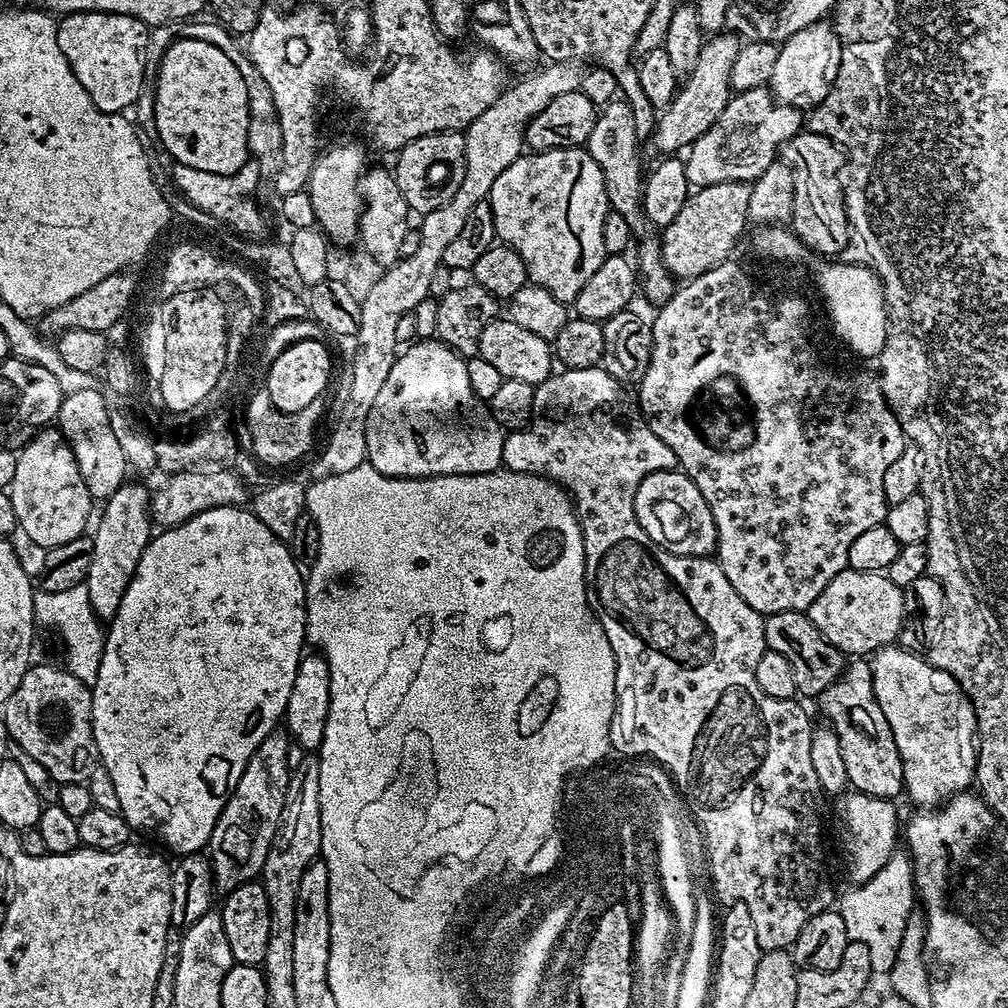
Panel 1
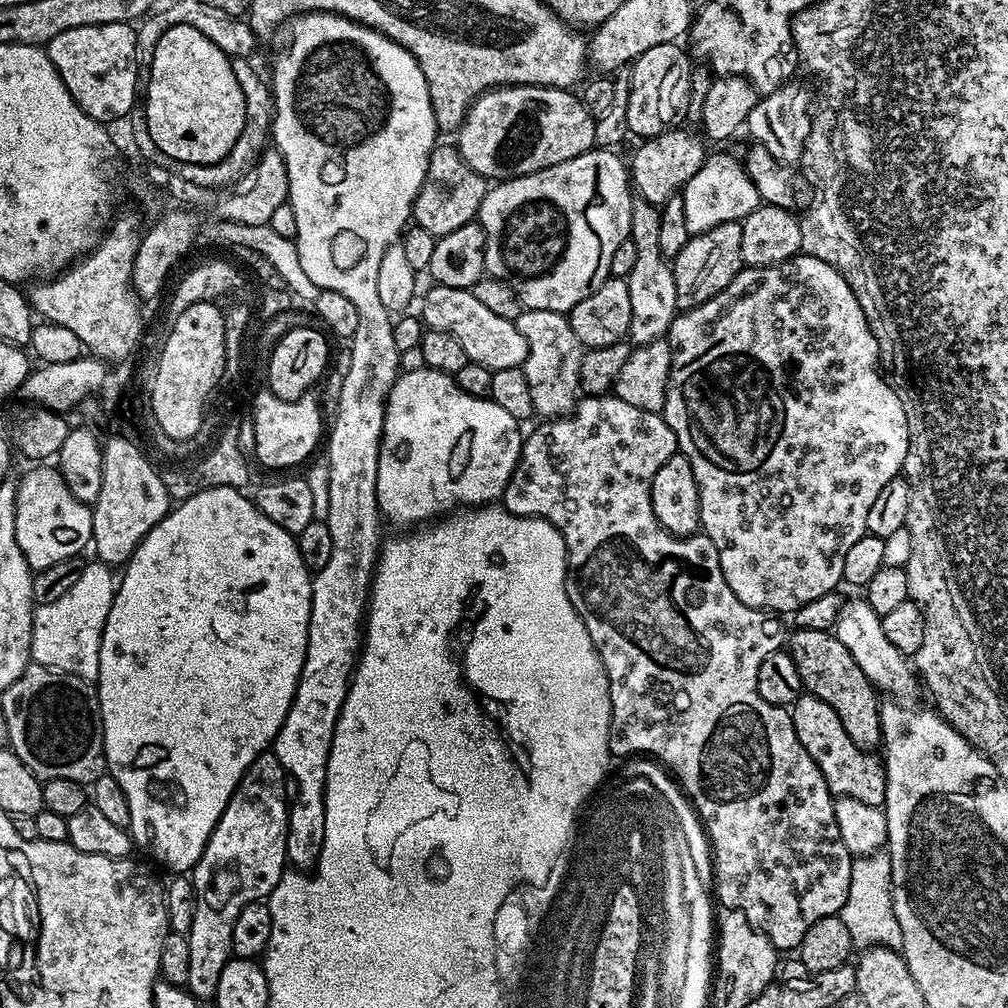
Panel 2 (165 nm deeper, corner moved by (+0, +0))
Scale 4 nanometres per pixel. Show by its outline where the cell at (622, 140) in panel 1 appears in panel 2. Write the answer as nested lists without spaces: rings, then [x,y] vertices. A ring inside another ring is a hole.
[[[641,198],[633,199],[630,210],[630,238],[638,254],[634,270],[627,276],[630,290],[630,330],[628,336],[633,345],[649,344],[667,337],[668,327],[678,314],[674,274],[669,257],[658,246],[660,237],[660,208]]]

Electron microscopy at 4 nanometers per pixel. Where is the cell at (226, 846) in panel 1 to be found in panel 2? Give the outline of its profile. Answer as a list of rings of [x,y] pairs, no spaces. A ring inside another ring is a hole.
[[[265,750],[246,770],[239,786],[234,790],[222,818],[210,834],[206,850],[196,867],[190,873],[192,886],[196,890],[194,922],[186,933],[190,946],[190,966],[188,967],[189,992],[197,1000],[211,1001],[216,994],[218,978],[222,966],[232,956],[232,931],[238,914],[246,906],[263,901],[278,886],[286,871],[286,834],[288,833],[289,801],[284,792],[286,773],[282,762],[278,762],[275,751]]]

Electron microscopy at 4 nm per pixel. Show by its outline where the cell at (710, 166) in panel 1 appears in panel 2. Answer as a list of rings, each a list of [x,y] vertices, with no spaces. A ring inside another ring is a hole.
[[[711,153],[697,174],[684,185],[680,195],[683,198],[687,230],[691,235],[728,221],[743,221],[762,203],[762,194],[754,186],[745,165],[730,154]]]

